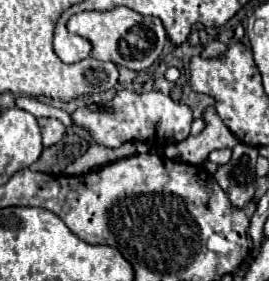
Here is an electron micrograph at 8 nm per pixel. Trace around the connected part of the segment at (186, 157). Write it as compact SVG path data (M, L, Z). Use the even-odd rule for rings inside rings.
M209 107L203 113L203 119L207 121L207 127L203 129L203 133L199 133L193 139L187 139L183 143L169 145L165 149L165 157L179 159L179 161L185 161L185 163L191 163L191 165L203 165L211 151L225 149L225 147L233 149L239 143L239 139L217 117L213 107Z

